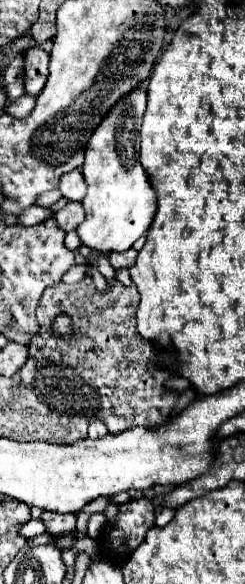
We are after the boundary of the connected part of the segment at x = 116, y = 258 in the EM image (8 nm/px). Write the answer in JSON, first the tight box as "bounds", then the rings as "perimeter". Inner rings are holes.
{"bounds":[108,249,138,269],"perimeter":[[[128,249],[128,251],[124,251],[124,253],[110,253],[108,259],[110,259],[110,263],[112,263],[114,269],[122,269],[122,267],[128,269],[128,267],[134,265],[136,255],[138,255],[136,249]]]}

